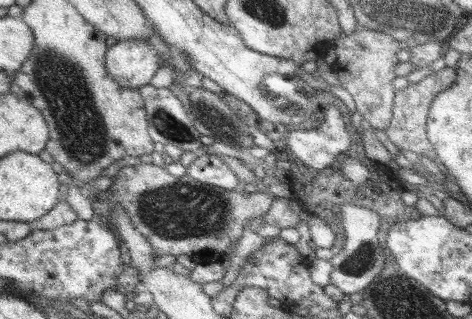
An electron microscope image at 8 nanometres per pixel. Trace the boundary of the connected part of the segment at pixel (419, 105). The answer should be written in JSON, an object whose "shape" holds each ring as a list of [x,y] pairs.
{"shape":[[[446,66],[445,69],[431,74],[420,82],[410,83],[406,89],[396,90],[392,120],[384,133],[399,151],[400,149],[414,151],[420,156],[434,160],[435,153],[426,133],[429,109],[434,98],[445,89],[448,89],[454,83],[454,80],[456,80],[456,68]]]}

